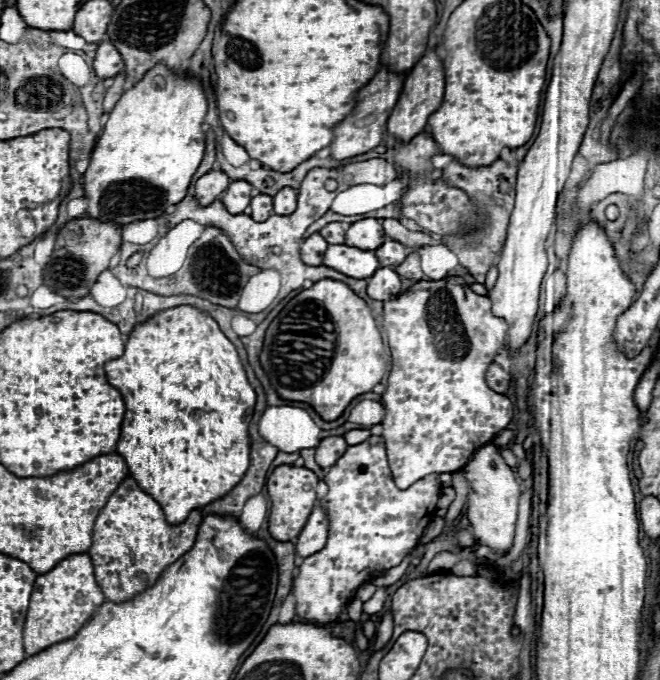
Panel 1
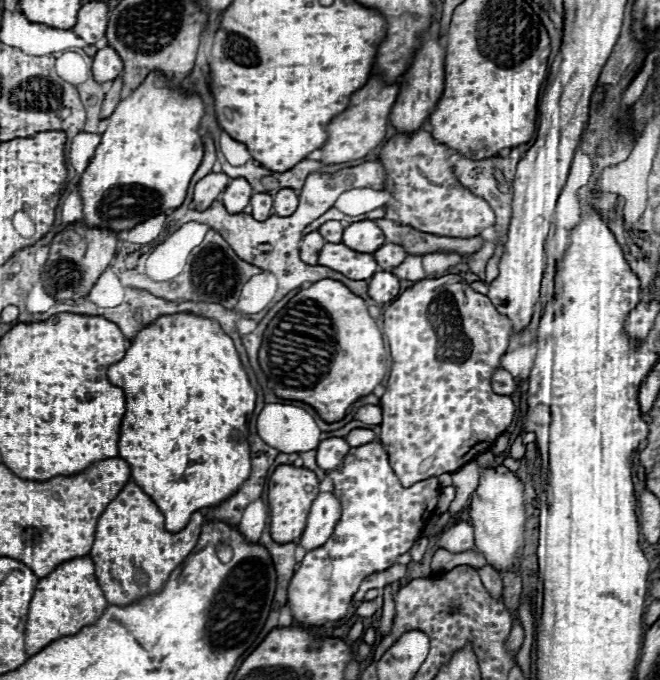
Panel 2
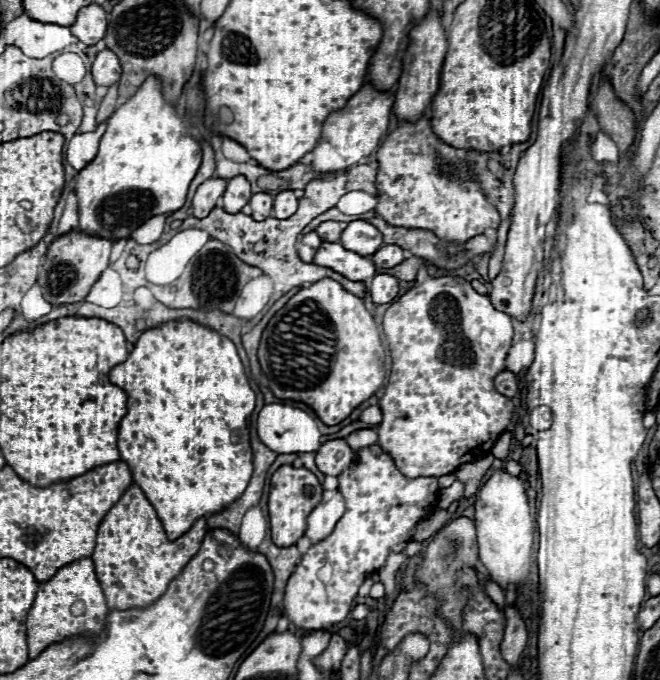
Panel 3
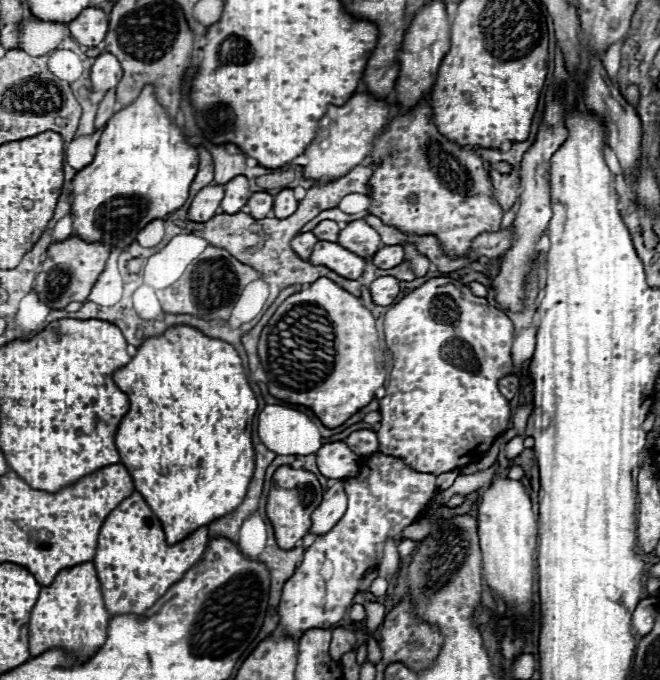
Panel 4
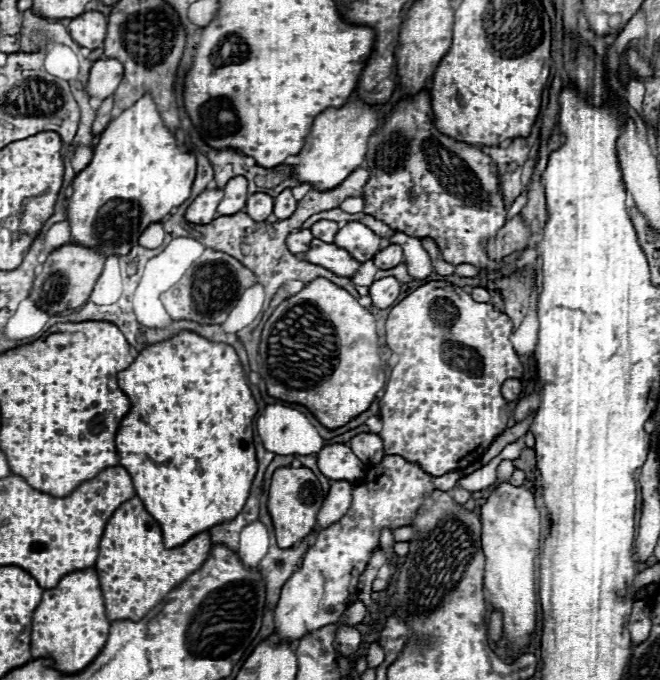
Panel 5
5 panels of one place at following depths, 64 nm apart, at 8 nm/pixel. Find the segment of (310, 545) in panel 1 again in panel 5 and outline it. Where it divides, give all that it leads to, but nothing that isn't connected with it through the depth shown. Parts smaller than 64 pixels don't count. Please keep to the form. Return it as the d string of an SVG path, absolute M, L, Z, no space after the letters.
M338 482L338 486L332 486L328 498L324 500L324 506L318 512L318 526L328 528L336 520L340 520L340 516L348 512L350 502L352 502L352 486L348 482Z

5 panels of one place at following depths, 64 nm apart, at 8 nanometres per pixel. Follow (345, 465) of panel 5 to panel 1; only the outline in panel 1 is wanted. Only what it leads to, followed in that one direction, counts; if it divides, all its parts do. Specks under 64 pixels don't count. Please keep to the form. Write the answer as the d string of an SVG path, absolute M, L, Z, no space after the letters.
M330 436L324 438L318 446L316 446L316 462L322 468L330 468L344 452L346 452L348 444L344 442L342 436Z

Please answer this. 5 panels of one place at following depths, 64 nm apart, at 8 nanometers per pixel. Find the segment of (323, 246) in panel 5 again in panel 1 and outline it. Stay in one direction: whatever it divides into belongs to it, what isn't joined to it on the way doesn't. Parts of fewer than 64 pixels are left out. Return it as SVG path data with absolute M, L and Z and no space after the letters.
M328 244L322 264L356 280L366 280L380 268L374 252L364 252L346 244Z

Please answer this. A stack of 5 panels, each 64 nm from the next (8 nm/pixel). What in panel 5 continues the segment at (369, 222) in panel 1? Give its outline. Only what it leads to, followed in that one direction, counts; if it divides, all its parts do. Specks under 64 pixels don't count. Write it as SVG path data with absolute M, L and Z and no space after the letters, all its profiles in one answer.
M350 222L342 230L338 230L334 244L338 248L344 248L354 260L366 262L372 260L372 256L376 256L376 252L380 250L380 240L382 238L374 234L368 226L360 222Z

